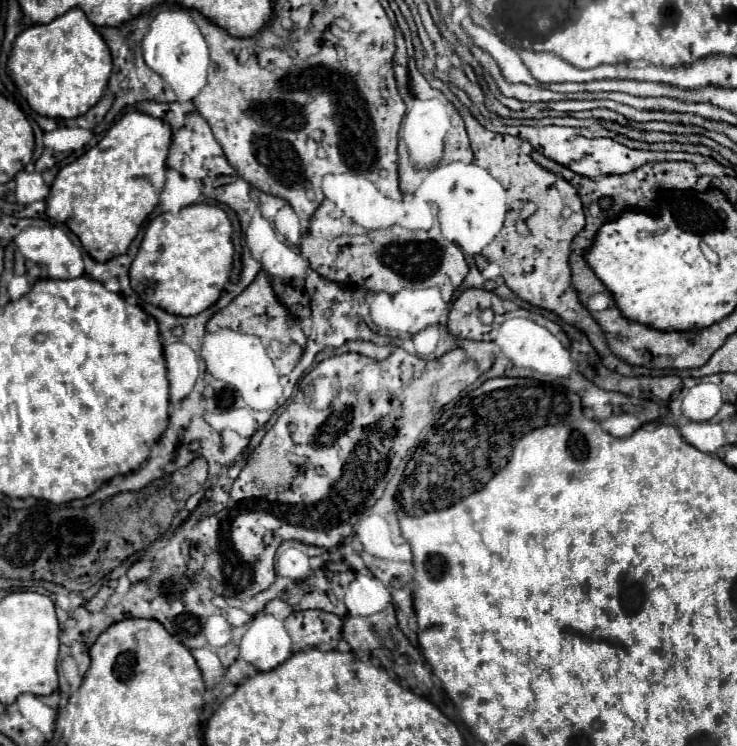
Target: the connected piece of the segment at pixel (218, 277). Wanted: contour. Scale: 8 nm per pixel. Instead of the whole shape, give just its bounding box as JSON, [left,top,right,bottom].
[131,203,233,317]

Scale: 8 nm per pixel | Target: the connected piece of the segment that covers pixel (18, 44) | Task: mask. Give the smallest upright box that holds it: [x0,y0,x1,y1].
[9,9,111,119]

